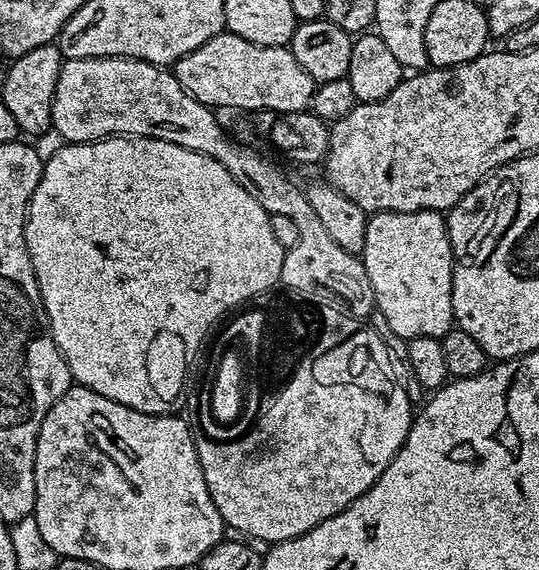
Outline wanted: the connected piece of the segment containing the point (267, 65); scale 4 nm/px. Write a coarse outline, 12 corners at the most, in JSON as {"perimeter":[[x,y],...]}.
{"perimeter":[[228,31],[171,71],[217,111],[306,112],[315,83],[288,47]]}

